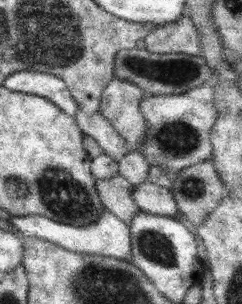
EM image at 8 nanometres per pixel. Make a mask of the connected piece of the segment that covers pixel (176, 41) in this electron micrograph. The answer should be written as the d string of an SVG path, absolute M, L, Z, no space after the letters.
M186 16L175 23L153 28L145 36L144 42L145 49L154 54L198 56L201 53L201 36L194 21Z

